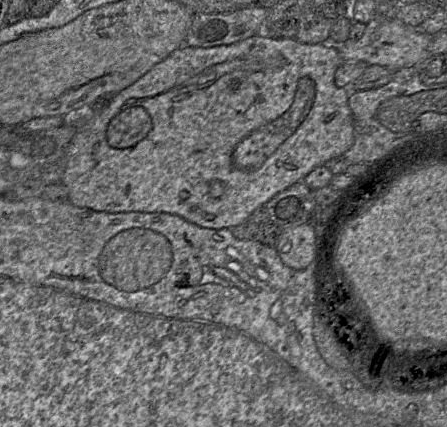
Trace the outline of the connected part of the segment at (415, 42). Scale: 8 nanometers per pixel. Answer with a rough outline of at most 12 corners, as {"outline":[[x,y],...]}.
{"outline":[[376,17],[338,46],[344,62],[398,70],[429,58],[429,35]]}

